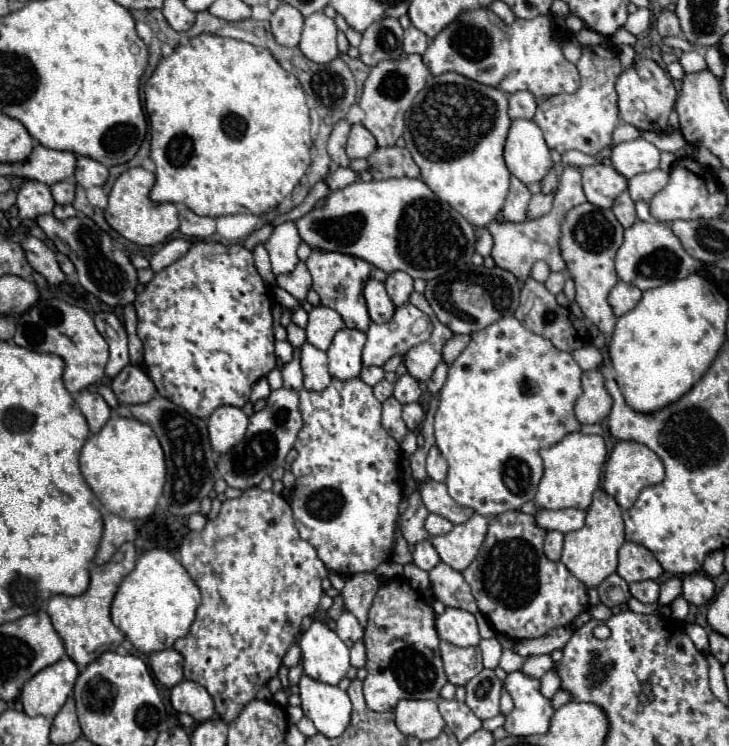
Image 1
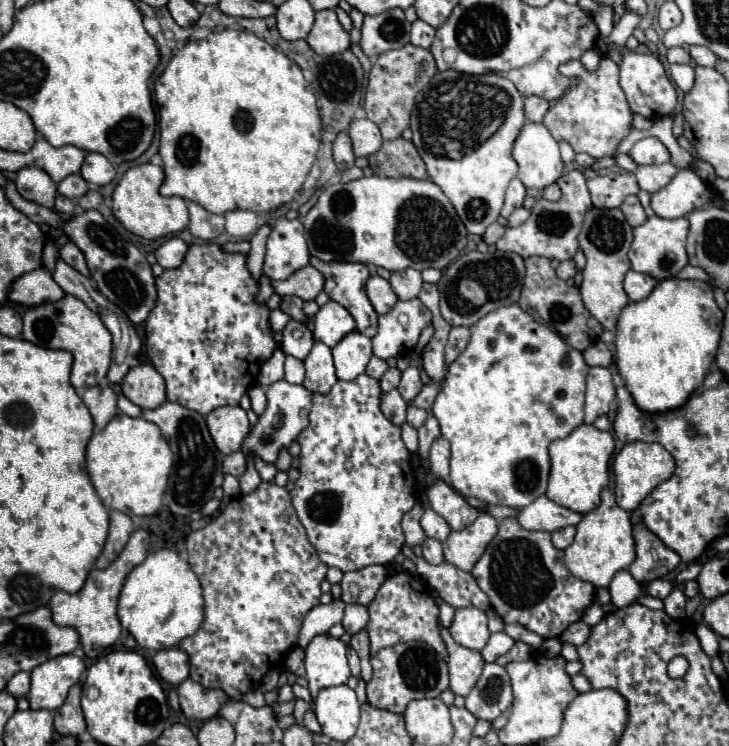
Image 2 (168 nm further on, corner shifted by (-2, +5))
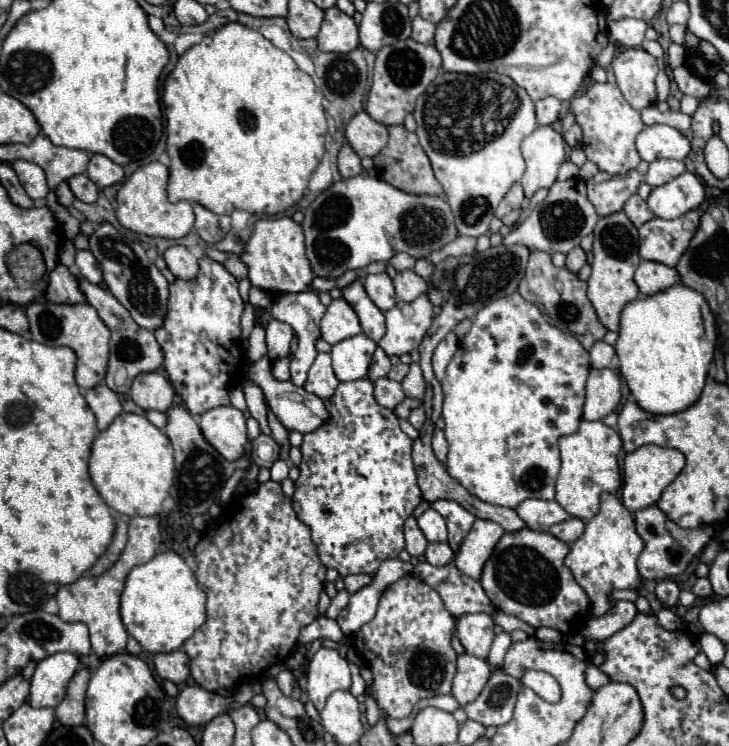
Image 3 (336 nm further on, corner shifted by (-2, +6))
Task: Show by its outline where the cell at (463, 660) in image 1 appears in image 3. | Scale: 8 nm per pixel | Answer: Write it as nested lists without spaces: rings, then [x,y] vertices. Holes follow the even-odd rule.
[[[461,654],[457,658],[457,674],[453,680],[451,694],[455,696],[455,700],[461,706],[465,706],[481,694],[489,676],[491,676],[491,668],[489,668],[487,660],[475,658],[471,654]]]

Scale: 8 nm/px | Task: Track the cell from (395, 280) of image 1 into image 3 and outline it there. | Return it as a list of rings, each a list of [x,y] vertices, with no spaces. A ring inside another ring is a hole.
[[[413,270],[397,272],[397,276],[393,278],[393,284],[395,284],[397,300],[403,300],[403,302],[413,302],[419,294],[427,292],[429,288],[429,284],[421,276],[417,276]]]

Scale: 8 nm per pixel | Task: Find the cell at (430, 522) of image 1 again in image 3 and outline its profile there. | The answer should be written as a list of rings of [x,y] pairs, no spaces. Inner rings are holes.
[[[429,508],[417,518],[417,524],[429,542],[447,542],[447,526],[439,512]]]

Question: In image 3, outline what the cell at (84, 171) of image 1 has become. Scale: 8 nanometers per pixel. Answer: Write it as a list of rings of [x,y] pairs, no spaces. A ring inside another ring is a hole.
[[[93,154],[89,168],[87,168],[87,176],[99,186],[99,188],[107,188],[113,184],[119,184],[125,176],[123,166],[111,162],[107,156],[103,154]]]

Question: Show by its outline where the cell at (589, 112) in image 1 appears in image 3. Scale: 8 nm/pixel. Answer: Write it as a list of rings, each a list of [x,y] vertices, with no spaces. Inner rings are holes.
[[[591,84],[587,92],[571,102],[571,112],[577,116],[577,124],[583,128],[583,150],[591,162],[597,164],[601,172],[609,172],[613,176],[625,174],[641,162],[639,152],[635,148],[637,134],[645,128],[637,110],[629,106],[623,98],[621,90],[615,84]]]

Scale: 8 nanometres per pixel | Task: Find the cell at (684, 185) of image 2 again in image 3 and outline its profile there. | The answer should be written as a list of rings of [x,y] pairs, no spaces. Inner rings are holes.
[[[685,172],[679,178],[673,178],[671,182],[653,188],[647,198],[647,204],[655,216],[673,220],[693,208],[699,208],[703,200],[705,188],[701,178],[693,172]]]

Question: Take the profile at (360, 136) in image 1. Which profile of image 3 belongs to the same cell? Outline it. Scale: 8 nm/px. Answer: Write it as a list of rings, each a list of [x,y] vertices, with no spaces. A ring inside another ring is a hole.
[[[361,110],[349,120],[345,128],[345,138],[361,158],[373,158],[387,144],[387,126],[373,120],[365,110]]]

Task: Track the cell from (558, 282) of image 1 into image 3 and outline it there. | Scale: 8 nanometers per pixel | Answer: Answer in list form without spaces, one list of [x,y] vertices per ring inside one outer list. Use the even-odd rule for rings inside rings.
[[[577,246],[577,248],[573,248],[573,250],[567,254],[567,264],[565,264],[565,266],[567,266],[569,270],[573,270],[573,272],[579,272],[585,262],[587,262],[587,254],[583,252],[581,246]]]

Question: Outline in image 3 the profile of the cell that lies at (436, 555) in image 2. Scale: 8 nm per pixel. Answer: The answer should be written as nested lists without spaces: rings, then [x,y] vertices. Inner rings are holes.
[[[447,542],[429,544],[425,550],[425,560],[433,566],[445,566],[445,564],[453,562],[453,550],[449,548]]]

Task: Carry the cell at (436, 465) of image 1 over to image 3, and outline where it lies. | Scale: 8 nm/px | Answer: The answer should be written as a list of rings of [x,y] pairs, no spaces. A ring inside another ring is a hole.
[[[435,428],[435,432],[433,432],[433,452],[435,452],[435,456],[437,456],[441,462],[445,462],[447,450],[449,450],[449,446],[447,446],[447,440],[445,440],[443,430]]]

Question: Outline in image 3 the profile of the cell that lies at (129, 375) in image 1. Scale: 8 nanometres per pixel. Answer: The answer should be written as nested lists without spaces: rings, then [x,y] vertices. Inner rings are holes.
[[[155,372],[155,374],[139,374],[139,378],[135,378],[131,386],[129,396],[143,410],[167,412],[173,406],[175,392],[171,382],[163,374]]]

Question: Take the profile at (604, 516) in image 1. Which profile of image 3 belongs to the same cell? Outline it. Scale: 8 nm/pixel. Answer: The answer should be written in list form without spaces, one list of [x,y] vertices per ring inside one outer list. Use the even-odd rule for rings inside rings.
[[[601,494],[601,510],[587,522],[585,532],[571,544],[565,558],[577,584],[585,590],[591,602],[591,614],[603,616],[611,610],[611,592],[621,588],[641,588],[643,580],[637,572],[637,558],[643,550],[643,540],[635,532],[633,514],[623,506],[615,494]]]

